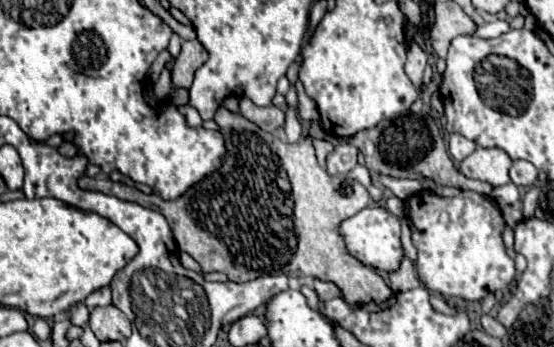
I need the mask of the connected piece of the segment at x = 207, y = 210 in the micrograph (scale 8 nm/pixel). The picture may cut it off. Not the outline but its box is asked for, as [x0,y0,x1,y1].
[79,107,393,305]

